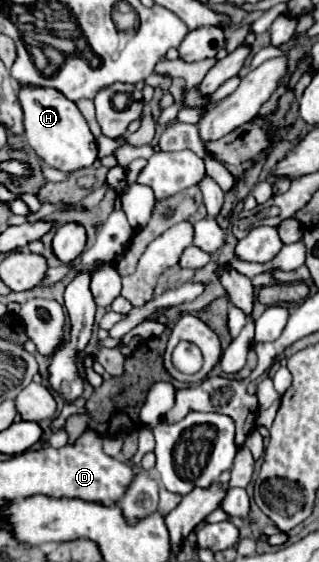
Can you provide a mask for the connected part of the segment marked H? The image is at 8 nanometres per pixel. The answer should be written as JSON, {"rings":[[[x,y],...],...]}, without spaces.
{"rings":[[[19,87],[19,101],[25,113],[25,137],[31,149],[51,167],[71,173],[83,167],[91,167],[97,159],[97,141],[89,131],[87,121],[73,101],[61,95],[53,87]]]}

